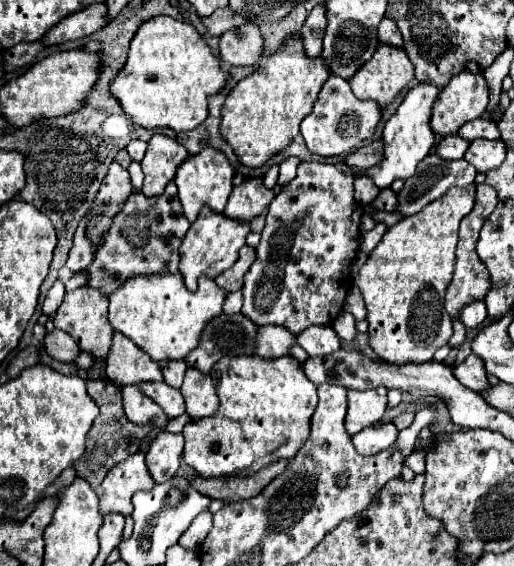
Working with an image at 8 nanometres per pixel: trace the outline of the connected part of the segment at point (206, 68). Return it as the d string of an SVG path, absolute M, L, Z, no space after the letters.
M156 16L138 28L130 44L128 62L120 72L120 78L114 78L112 82L112 94L118 98L124 112L132 118L136 126L170 128L174 132L186 132L194 130L208 118L208 96L222 92L228 80L230 72L224 70L222 60L212 54L208 42L192 24L178 22L170 16Z

